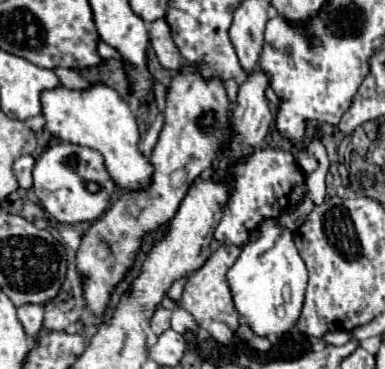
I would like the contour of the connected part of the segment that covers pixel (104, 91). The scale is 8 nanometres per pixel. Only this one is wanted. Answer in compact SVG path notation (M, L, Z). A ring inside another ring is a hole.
M96 84L90 90L66 90L64 86L58 86L58 88L46 90L42 94L42 114L46 118L46 128L52 132L52 136L56 136L64 142L72 142L72 144L80 144L80 146L98 150L104 156L106 172L112 176L112 182L118 188L134 192L134 190L142 190L142 188L150 186L154 168L140 150L140 130L136 124L136 116L132 114L130 104L124 102L116 90L112 90L110 86L104 86L104 84Z

